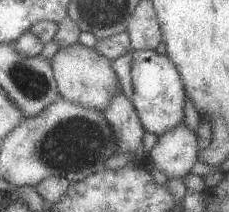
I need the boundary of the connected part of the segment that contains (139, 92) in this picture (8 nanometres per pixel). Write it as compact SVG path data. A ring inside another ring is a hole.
M133 50L129 75L132 87L130 102L143 131L157 137L182 123L185 92L171 60L165 54L157 54L154 50Z

